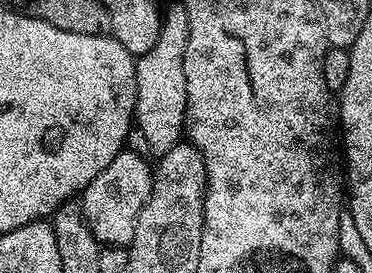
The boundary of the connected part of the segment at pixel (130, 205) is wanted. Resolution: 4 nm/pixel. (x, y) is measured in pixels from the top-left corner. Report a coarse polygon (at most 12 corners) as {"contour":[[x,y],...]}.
{"contour":[[131,148],[81,191],[103,246],[130,246],[153,166]]}

